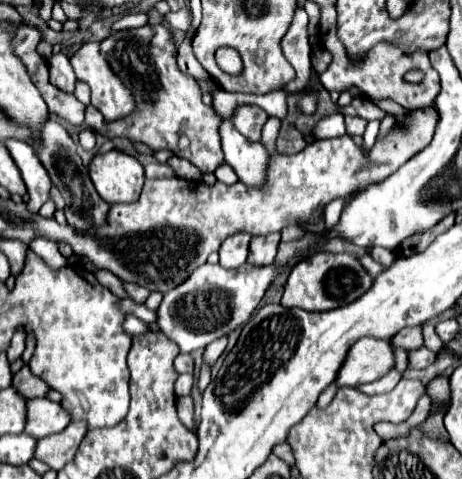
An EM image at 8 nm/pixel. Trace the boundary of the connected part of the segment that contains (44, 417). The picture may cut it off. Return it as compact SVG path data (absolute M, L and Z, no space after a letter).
M48 398L28 400L28 424L24 428L26 434L40 440L64 430L70 422L72 418L68 410L64 410L58 402L52 402Z

